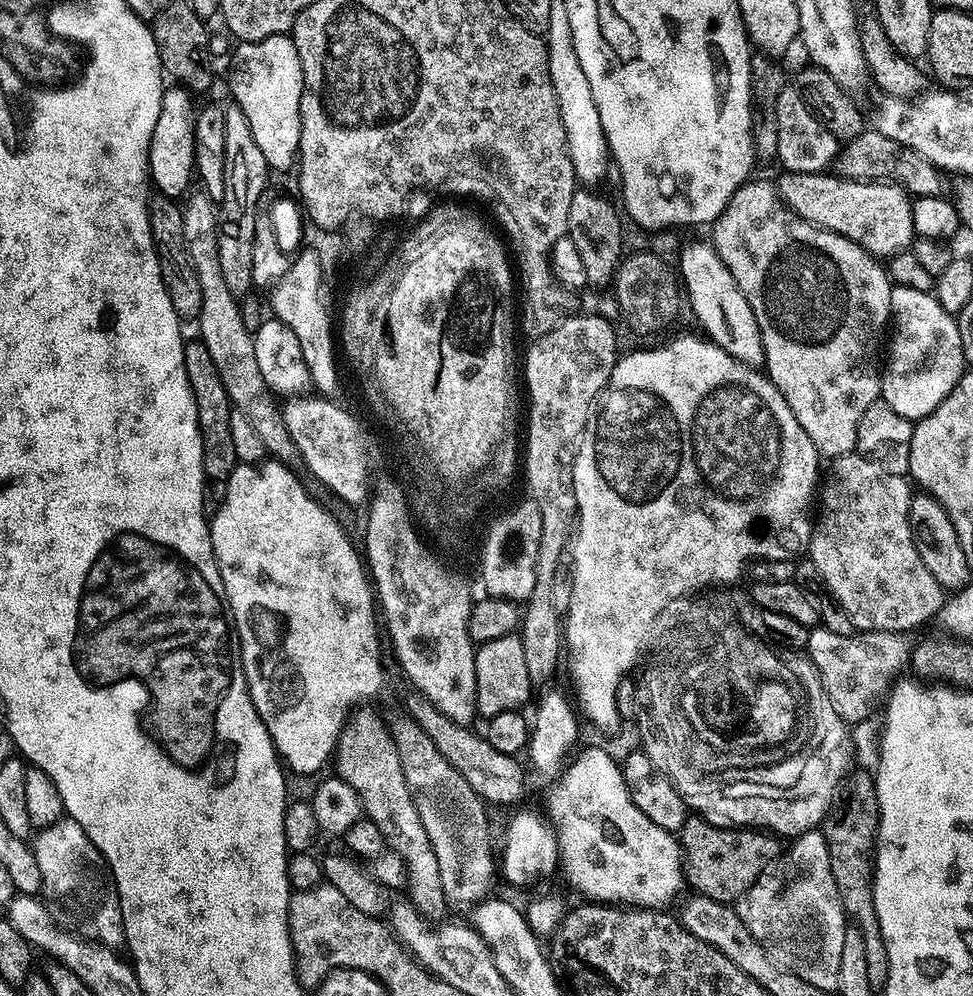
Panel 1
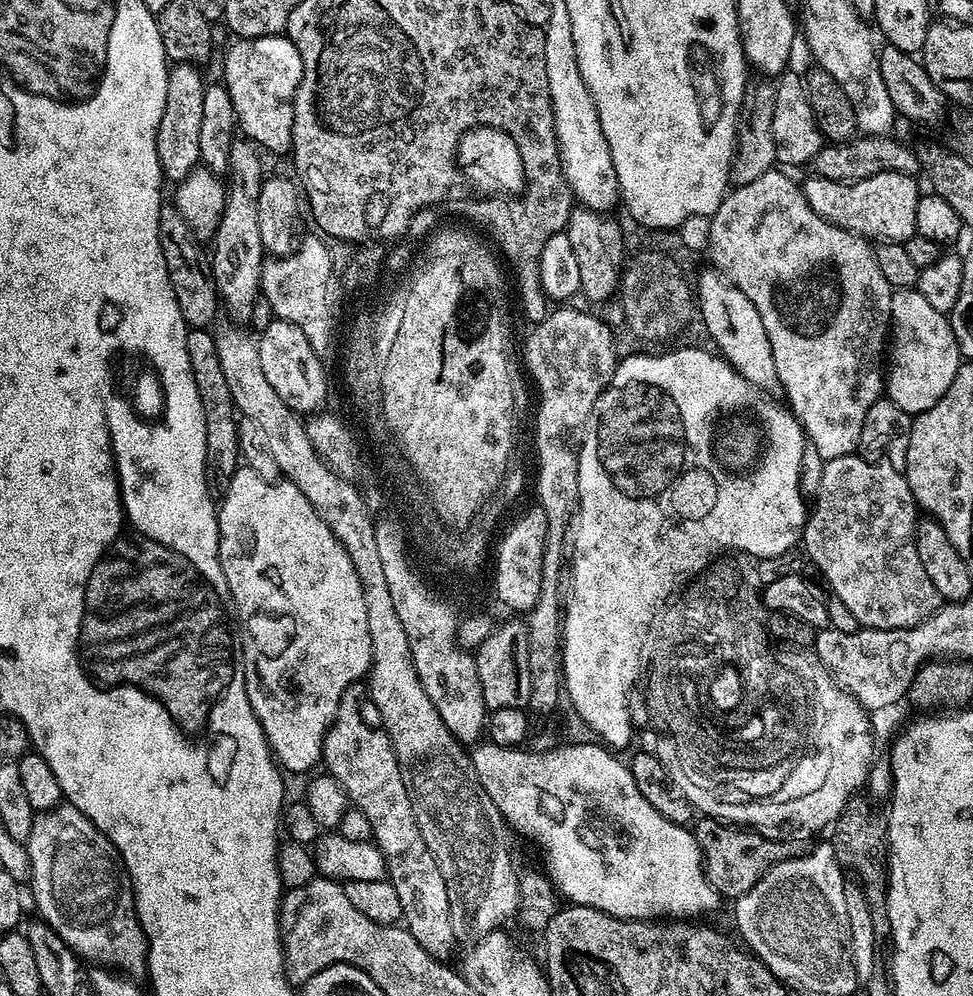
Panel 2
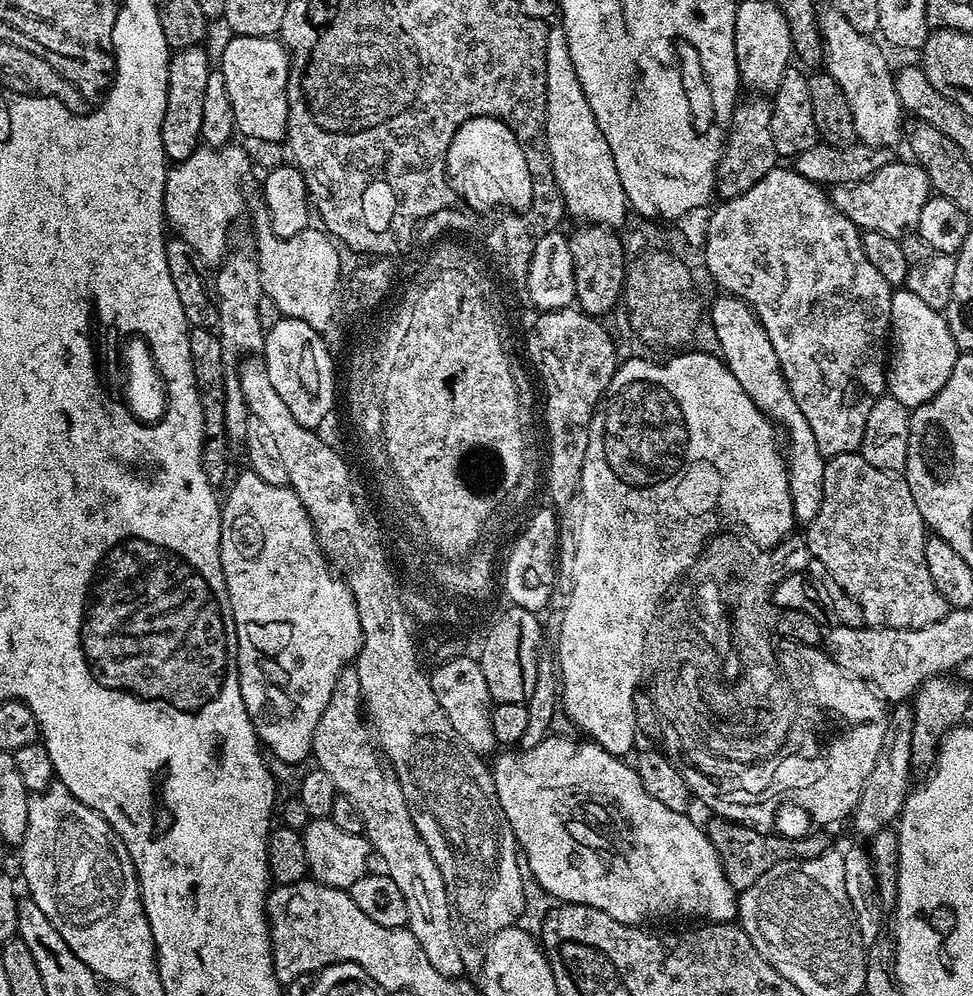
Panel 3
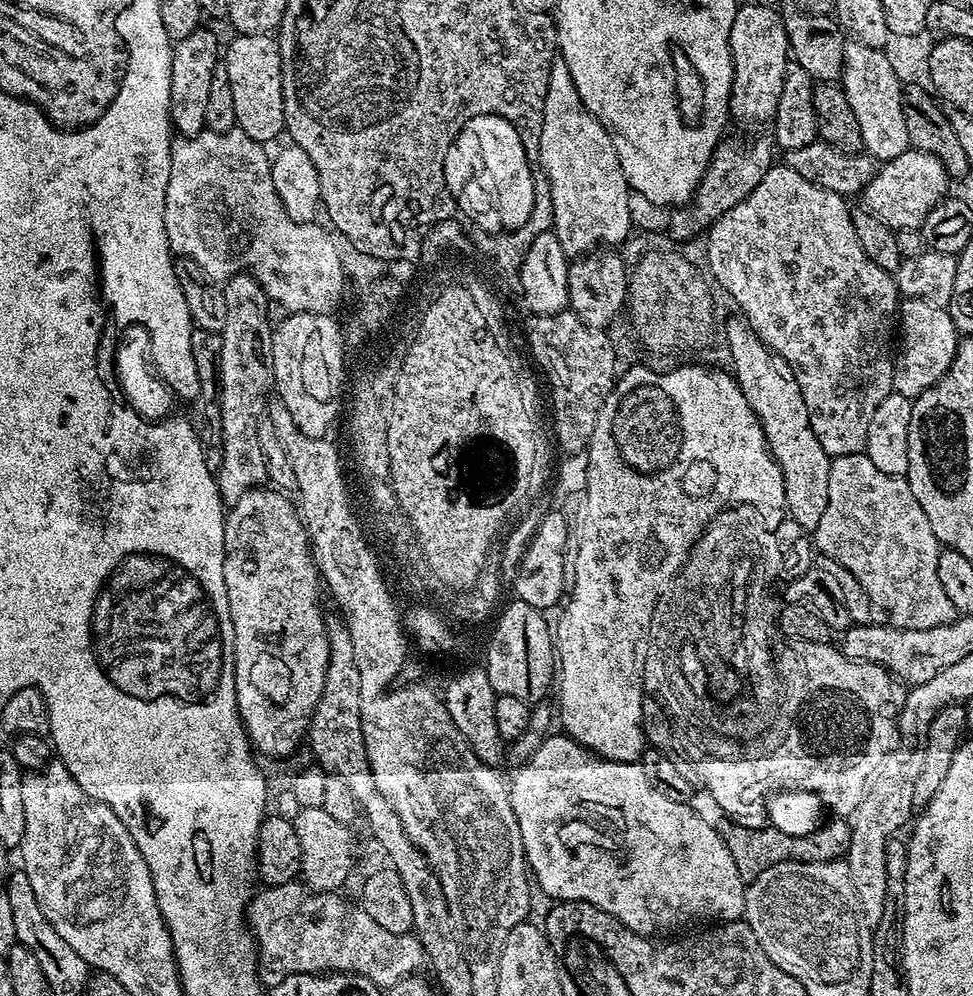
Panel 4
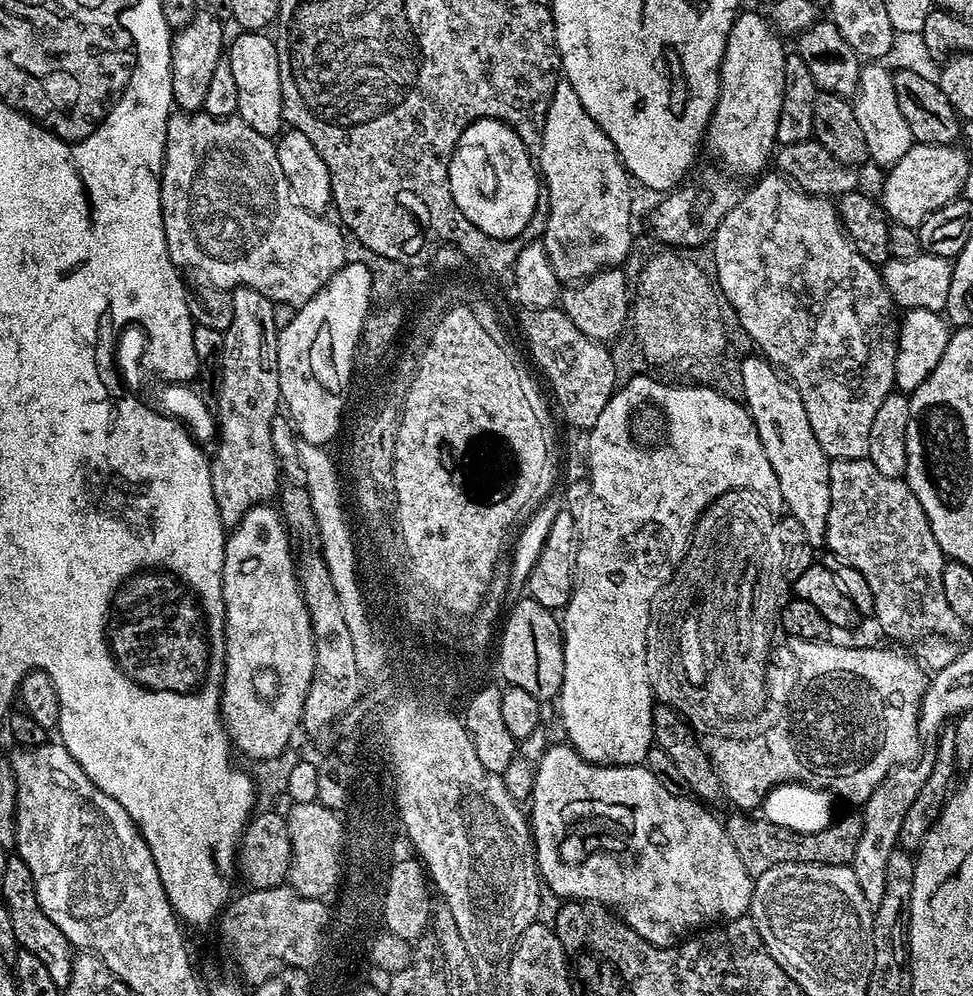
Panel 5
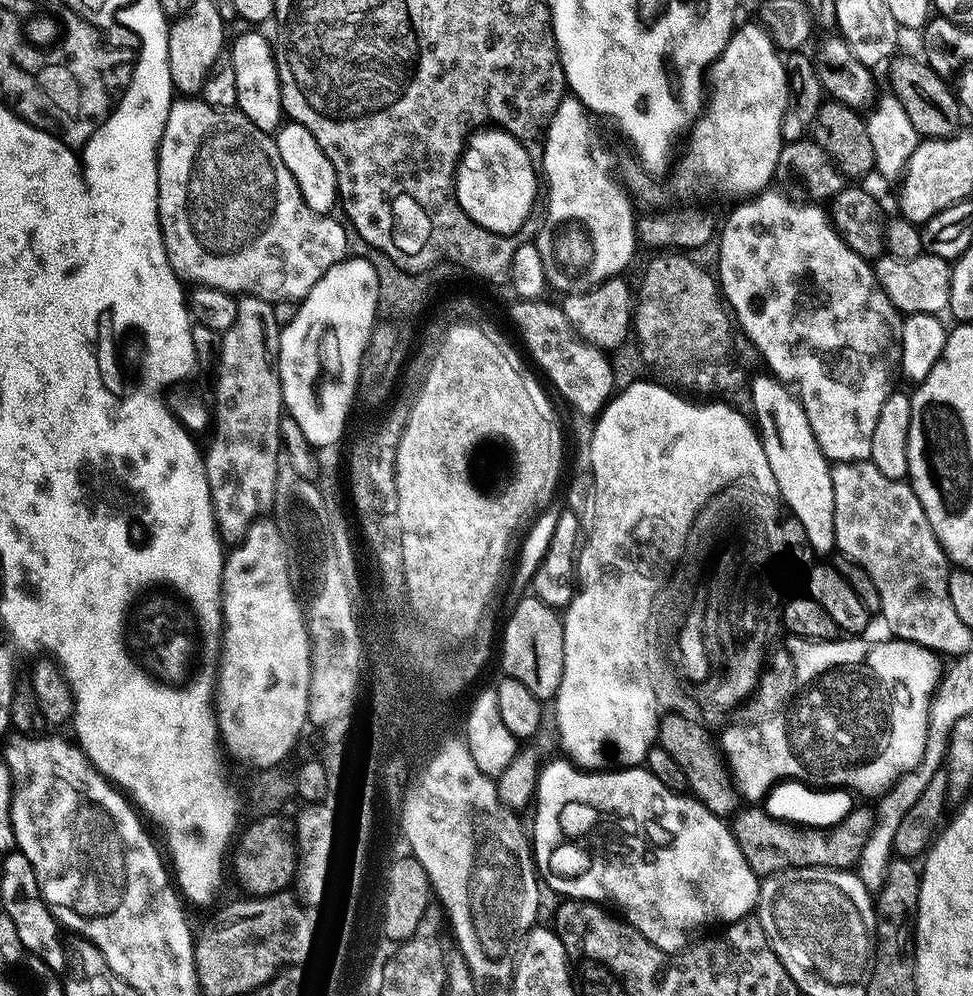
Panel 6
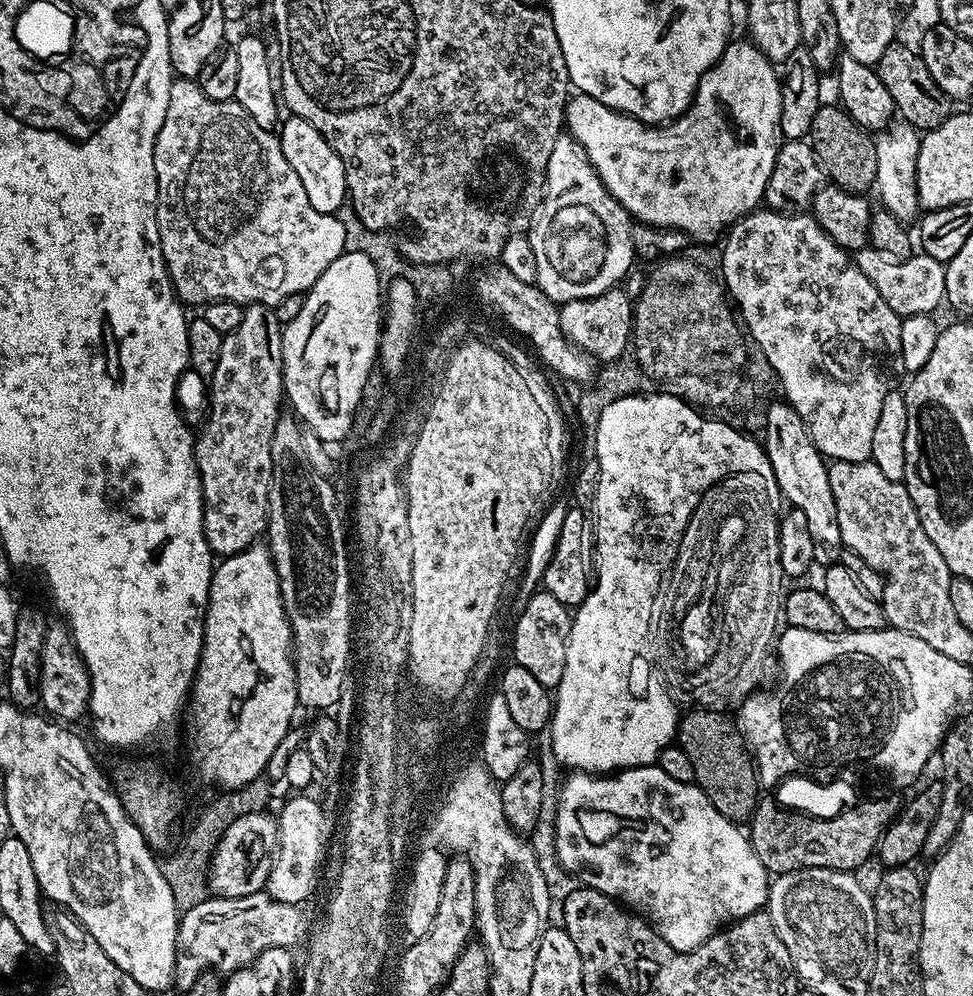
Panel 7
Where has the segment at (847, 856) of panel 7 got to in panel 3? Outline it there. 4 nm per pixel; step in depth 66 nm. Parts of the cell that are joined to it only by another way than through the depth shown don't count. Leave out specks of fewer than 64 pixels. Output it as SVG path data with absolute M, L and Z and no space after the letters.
M712 818L714 820L706 824L706 831L718 858L722 862L722 870L735 888L737 893L746 891L766 870L778 866L787 860L809 860L815 856L829 851L830 844L824 836L809 834L800 838L786 838L777 834L759 833L745 824L737 824L732 820Z

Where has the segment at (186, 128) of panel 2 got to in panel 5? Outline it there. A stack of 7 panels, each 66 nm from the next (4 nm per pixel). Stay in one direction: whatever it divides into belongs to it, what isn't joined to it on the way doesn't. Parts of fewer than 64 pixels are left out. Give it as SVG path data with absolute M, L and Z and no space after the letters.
M200 10L186 26L175 29L172 37L172 102L181 112L199 112L206 102L206 89L210 87L214 66L218 66L226 52L220 20L217 13Z

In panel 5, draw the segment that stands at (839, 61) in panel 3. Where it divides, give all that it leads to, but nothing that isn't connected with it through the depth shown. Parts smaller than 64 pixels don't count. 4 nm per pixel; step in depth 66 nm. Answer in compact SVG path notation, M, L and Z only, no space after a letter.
M868 62L861 67L859 90L853 99L853 108L855 117L861 123L862 134L866 135L869 159L882 168L889 168L909 152L914 141L898 106L893 73L884 66L878 62Z

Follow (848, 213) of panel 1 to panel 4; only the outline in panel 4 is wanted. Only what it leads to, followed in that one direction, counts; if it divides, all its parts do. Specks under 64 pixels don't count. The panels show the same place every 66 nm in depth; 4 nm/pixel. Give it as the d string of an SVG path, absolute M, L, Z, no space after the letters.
M909 150L899 154L893 160L883 161L879 165L878 171L872 177L872 181L866 185L862 193L863 207L881 219L889 228L893 230L913 229L920 230L924 219L934 210L936 204L949 195L948 184L950 177L944 169L942 162L934 154Z

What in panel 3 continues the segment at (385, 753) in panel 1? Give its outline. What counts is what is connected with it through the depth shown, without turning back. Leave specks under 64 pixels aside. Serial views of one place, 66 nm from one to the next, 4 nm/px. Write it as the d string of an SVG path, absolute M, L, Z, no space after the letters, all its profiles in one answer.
M346 670L338 678L334 694L330 694L330 702L314 728L311 759L315 767L326 771L333 779L337 791L358 808L364 820L364 835L377 857L382 858L385 873L397 883L406 901L406 927L414 934L423 954L438 974L459 979L464 974L464 958L442 872L418 834L401 784L386 765L362 715L363 699L358 674L355 670Z

